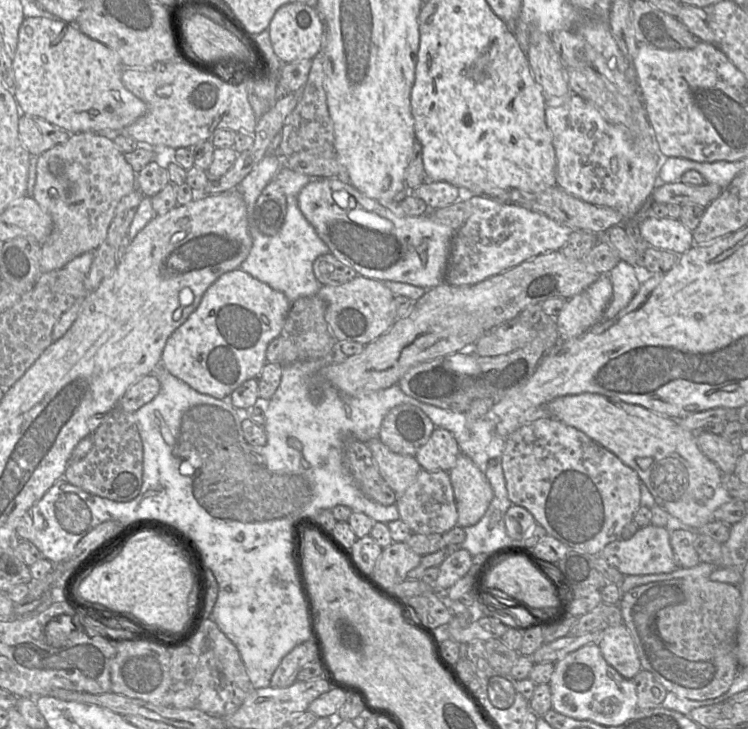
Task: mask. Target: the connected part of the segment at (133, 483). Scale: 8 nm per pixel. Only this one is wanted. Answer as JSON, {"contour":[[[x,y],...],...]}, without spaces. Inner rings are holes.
{"contour":[[[116,408],[105,416],[92,436],[92,448],[79,461],[68,464],[64,478],[90,494],[116,502],[136,498],[142,486],[143,445],[134,413]]]}

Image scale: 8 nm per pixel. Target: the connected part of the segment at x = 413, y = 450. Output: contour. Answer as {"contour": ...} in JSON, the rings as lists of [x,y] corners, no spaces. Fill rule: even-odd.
{"contour":[[[403,404],[385,415],[379,440],[395,453],[414,457],[434,429],[434,424],[421,409]]]}

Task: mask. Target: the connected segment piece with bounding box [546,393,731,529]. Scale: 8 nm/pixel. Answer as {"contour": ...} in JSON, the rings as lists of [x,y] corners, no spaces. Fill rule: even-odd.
{"contour":[[[591,393],[555,398],[546,411],[549,417],[580,430],[636,471],[656,504],[689,529],[716,521],[714,512],[731,499],[722,485],[722,471],[698,448],[696,432],[682,428],[672,418],[640,405]]]}

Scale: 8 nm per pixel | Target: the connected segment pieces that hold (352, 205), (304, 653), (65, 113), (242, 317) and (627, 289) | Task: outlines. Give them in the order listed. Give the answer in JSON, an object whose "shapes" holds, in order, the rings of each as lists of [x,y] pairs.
{"shapes":[[[[319,178],[309,182],[304,186],[298,194],[298,207],[306,220],[313,226],[318,236],[328,246],[332,253],[341,262],[353,268],[358,275],[366,278],[375,279],[381,282],[401,282],[410,285],[422,287],[426,290],[437,287],[445,282],[446,267],[449,259],[452,238],[456,231],[436,220],[430,215],[430,212],[422,216],[405,216],[399,217],[395,215],[388,207],[382,205],[378,201],[366,197],[364,194],[353,188],[351,185],[345,184],[336,178]]],[[[307,640],[292,649],[280,662],[275,670],[270,687],[284,688],[297,681],[299,671],[308,663],[315,662],[316,647],[311,640]]],[[[56,17],[24,18],[18,32],[13,70],[14,97],[21,114],[44,118],[70,134],[121,130],[147,112],[147,105],[123,85],[124,66],[117,53],[85,35],[75,23]]],[[[241,269],[226,272],[205,291],[196,310],[168,338],[162,352],[161,365],[199,393],[216,399],[229,398],[245,381],[258,378],[267,362],[267,347],[280,335],[291,305],[283,293]]],[[[622,260],[608,275],[612,283],[613,296],[602,317],[605,321],[614,318],[628,305],[642,284],[637,277],[635,267]]]]}

